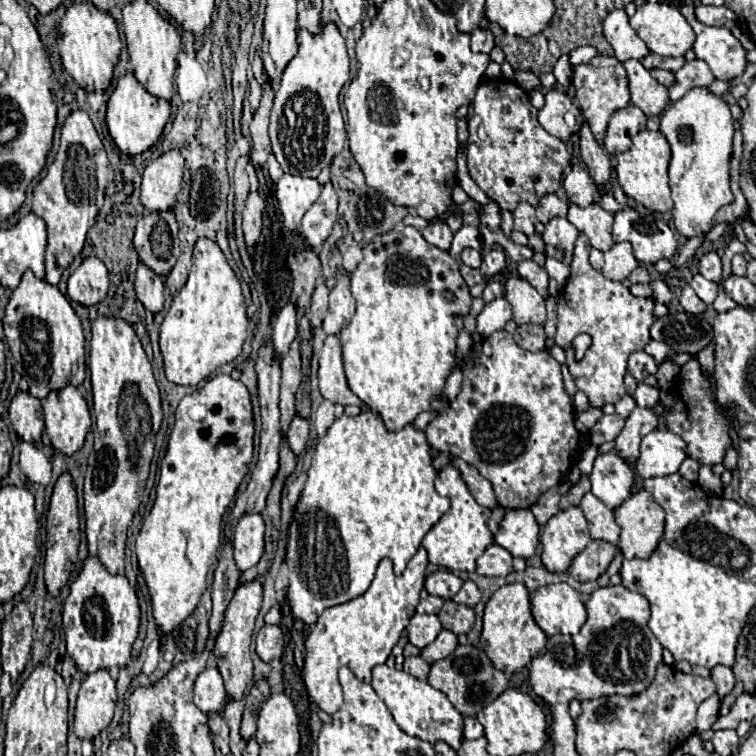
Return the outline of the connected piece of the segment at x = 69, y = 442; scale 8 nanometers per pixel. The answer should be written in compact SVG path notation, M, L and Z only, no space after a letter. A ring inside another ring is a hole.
M70 384L60 390L52 390L42 400L42 408L52 446L62 454L78 452L92 424L82 392Z

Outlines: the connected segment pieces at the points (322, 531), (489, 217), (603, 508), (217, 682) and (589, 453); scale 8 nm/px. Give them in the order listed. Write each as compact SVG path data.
M362 410L358 416L342 414L336 418L318 440L302 498L294 508L288 528L288 604L292 616L312 626L326 608L364 594L382 558L390 558L394 562L394 572L402 574L426 532L450 508L450 498L436 492L434 478L432 448L422 430L406 424L400 432L388 432L380 416L372 410Z
M488 202L486 206L482 206L482 210L478 212L482 226L486 226L492 232L500 230L500 222L502 222L502 210L496 202Z
M588 492L582 498L580 508L584 510L584 516L590 522L588 524L590 536L594 540L606 540L606 542L616 546L618 538L620 538L620 526L614 520L614 512L606 504L602 504L592 492Z
M206 668L198 674L196 684L194 684L194 704L206 712L222 712L226 702L226 692L224 692L224 680L218 668Z
M594 444L582 452L582 456L578 460L578 468L582 470L582 474L590 474L590 468L592 468L596 456L598 456L598 446L594 446Z

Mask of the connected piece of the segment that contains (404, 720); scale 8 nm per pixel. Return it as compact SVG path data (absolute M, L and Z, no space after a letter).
M386 664L372 668L372 688L376 694L384 700L388 706L394 722L408 734L420 740L426 740L430 744L446 742L452 750L458 750L462 746L462 730L464 730L464 718L462 714L452 706L448 696L436 688L432 688L428 682L422 682L406 672L400 672L396 668L388 668Z

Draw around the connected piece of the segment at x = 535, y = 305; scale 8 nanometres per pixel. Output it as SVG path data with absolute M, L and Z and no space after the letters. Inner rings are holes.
M510 276L506 280L506 300L512 304L516 324L544 324L546 322L546 308L544 298L532 288L526 280L518 276Z

